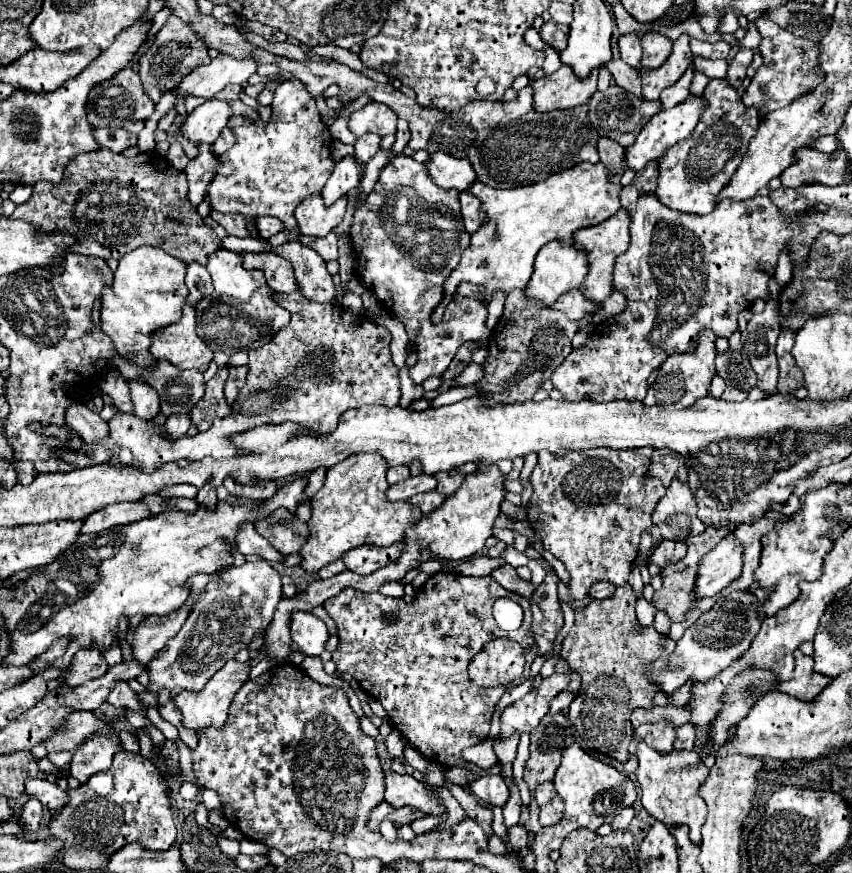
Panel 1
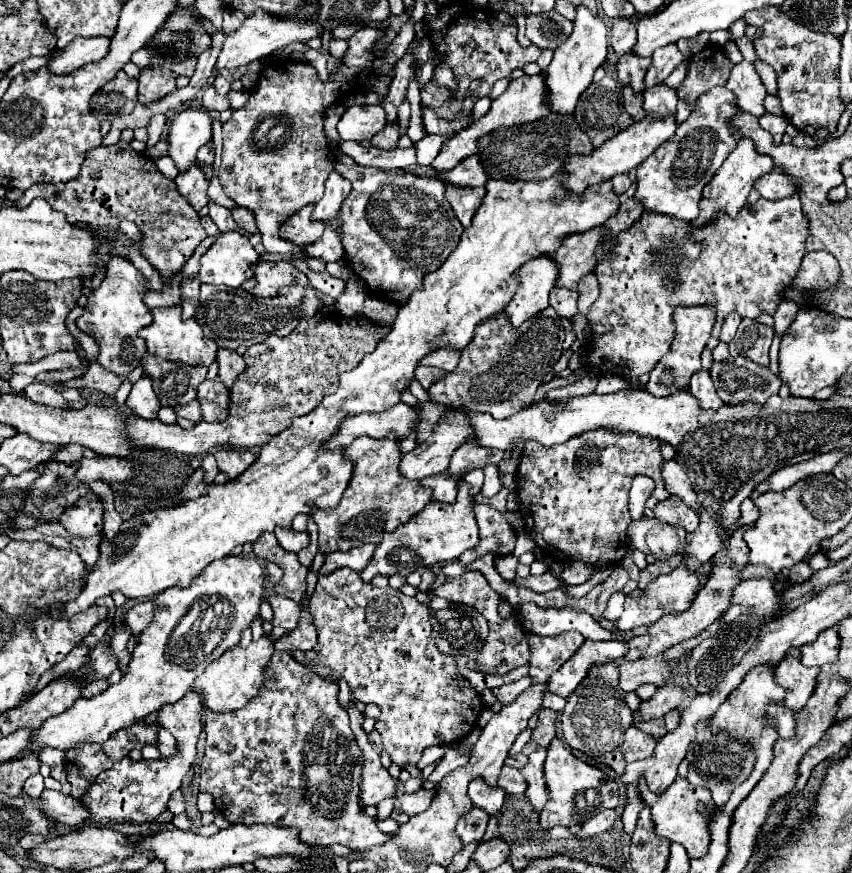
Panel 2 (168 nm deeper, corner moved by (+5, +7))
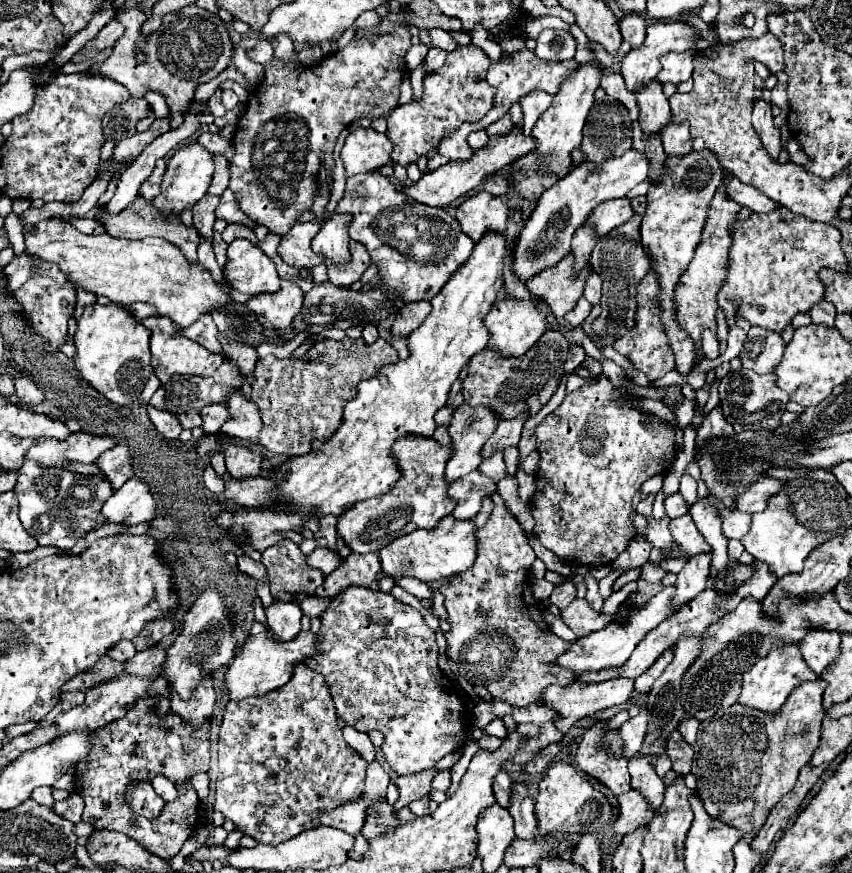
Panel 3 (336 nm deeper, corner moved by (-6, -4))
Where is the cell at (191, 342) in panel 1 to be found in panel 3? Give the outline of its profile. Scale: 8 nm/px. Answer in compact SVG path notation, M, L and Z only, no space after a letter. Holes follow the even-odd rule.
M147 317L143 319L143 325L151 331L151 365L155 367L155 375L161 383L167 383L171 375L213 375L217 367L225 361L223 355L211 353L199 343L187 339L167 317Z

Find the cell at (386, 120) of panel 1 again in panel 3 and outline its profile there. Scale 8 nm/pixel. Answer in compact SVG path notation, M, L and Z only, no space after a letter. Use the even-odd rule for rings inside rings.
M359 127L351 131L341 149L341 159L345 163L347 177L357 173L373 171L389 161L393 143L387 133L379 133L373 127Z

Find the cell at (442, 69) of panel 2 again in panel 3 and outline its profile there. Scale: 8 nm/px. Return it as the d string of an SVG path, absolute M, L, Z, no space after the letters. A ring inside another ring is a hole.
M457 45L457 49L449 51L445 65L423 79L423 99L399 105L387 117L387 135L395 145L391 161L407 167L411 161L417 161L421 155L425 155L431 147L437 147L445 133L453 131L465 121L475 123L483 119L493 107L495 97L495 89L485 81L489 63L489 57L475 45Z

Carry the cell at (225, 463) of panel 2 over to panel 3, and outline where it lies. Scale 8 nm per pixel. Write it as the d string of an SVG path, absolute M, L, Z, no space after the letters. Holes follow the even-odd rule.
M237 445L225 447L225 463L227 463L227 473L231 477L243 479L243 477L261 475L261 461L263 457L257 451L237 447Z

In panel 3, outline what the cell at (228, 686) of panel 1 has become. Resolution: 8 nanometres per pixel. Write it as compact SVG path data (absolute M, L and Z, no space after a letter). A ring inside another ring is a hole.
M311 631L299 633L297 639L291 639L287 643L277 643L275 637L267 633L249 637L225 673L225 689L229 693L229 699L243 701L247 697L263 697L283 687L291 679L293 665L303 661L305 657L315 655L317 649L313 647L313 643L315 643L315 635Z

